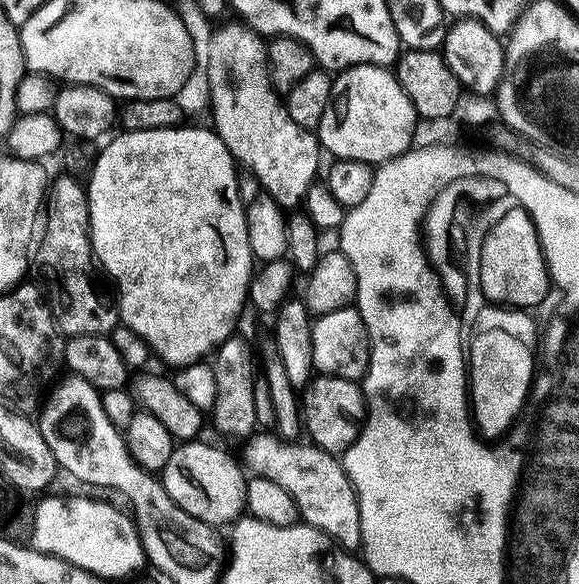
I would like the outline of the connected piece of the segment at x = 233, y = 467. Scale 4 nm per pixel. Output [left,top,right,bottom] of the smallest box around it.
[163,440,247,528]

